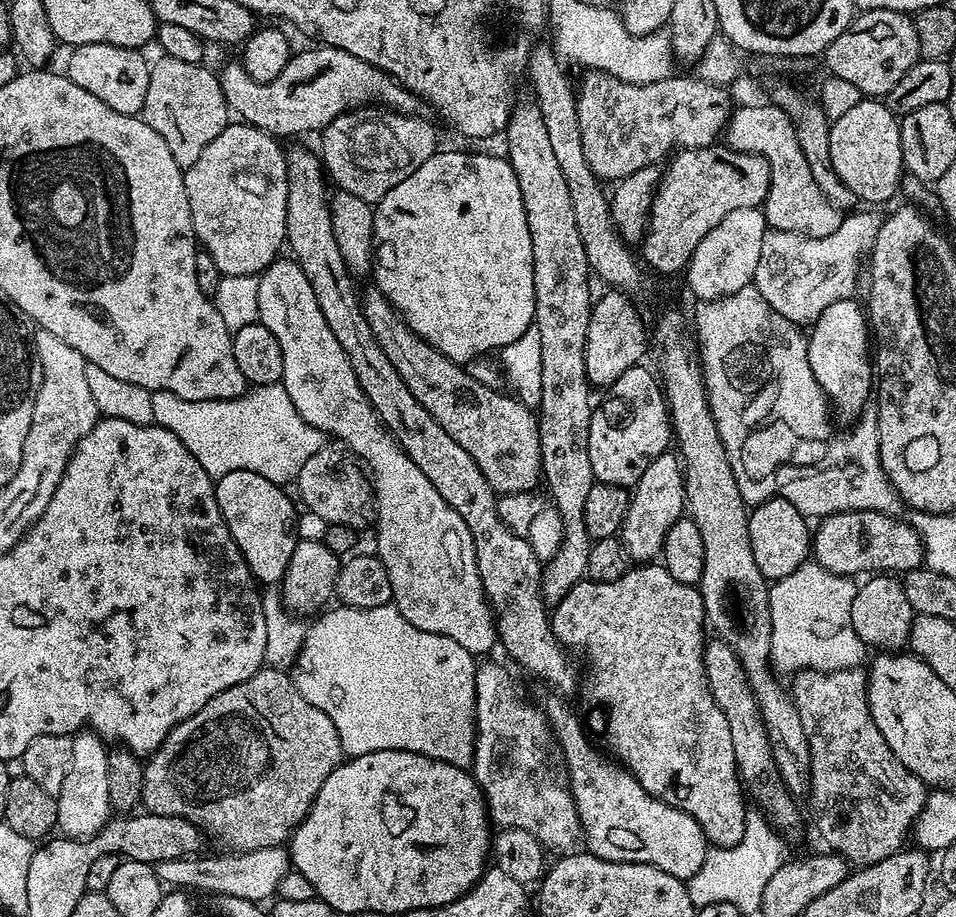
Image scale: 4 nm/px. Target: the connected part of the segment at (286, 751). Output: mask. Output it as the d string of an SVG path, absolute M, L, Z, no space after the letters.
M265 666L250 678L246 678L246 682L238 682L234 686L230 686L230 690L222 690L222 694L210 698L210 702L206 702L206 706L202 706L202 710L198 710L198 714L186 718L178 726L174 726L174 730L170 730L170 734L162 742L162 746L158 746L158 750L147 757L140 798L147 811L186 818L194 826L198 826L201 832L209 837L217 836L222 843L232 847L229 849L236 852L262 850L262 846L284 846L291 841L292 833L296 831L296 828L306 818L308 811L312 809L312 803L318 790L322 790L322 782L326 782L326 778L330 778L330 774L344 759L342 742L338 738L338 730L334 730L334 722L330 722L330 718L326 718L326 714L322 714L322 710L318 710L318 706L310 706L310 702L306 702L306 698L302 698L302 694L298 694L298 686L287 671Z

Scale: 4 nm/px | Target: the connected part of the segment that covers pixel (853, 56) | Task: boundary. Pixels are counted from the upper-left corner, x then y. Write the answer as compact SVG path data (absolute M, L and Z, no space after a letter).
M894 10L861 11L848 25L848 29L822 53L822 61L833 76L858 86L861 97L884 98L902 74L920 61L918 30L913 17Z

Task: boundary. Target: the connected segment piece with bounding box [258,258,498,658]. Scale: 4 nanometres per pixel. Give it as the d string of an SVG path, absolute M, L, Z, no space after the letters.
M276 259L265 272L261 272L259 275L258 314L260 315L259 323L264 324L266 330L270 330L270 334L274 334L274 338L278 338L278 346L282 346L282 370L284 371L282 383L286 393L290 396L291 401L294 402L294 407L298 410L298 414L310 426L317 427L320 432L327 434L329 437L337 436L340 439L337 441L347 448L353 456L362 461L363 467L372 481L372 491L376 502L376 519L374 521L376 548L374 548L374 552L375 555L380 557L382 566L386 566L386 574L390 574L392 603L396 605L397 610L402 614L402 618L406 618L406 622L410 622L410 626L414 626L418 630L426 630L430 634L442 634L446 638L454 638L454 642L458 642L458 646L462 646L462 650L472 653L477 658L483 657L483 652L488 652L492 647L494 649L497 647L498 637L496 634L496 617L492 607L488 605L488 599L482 586L482 578L478 574L478 562L474 554L474 538L470 534L466 522L462 522L462 514L458 514L458 510L451 508L446 502L446 498L442 498L442 494L438 494L438 490L434 490L430 478L426 478L426 474L422 474L422 470L418 470L418 466L414 466L414 462L405 454L404 449L388 433L388 429L380 423L380 417L372 409L372 403L369 402L367 394L362 390L362 386L350 366L350 358L344 353L342 346L338 346L338 338L334 338L334 330L330 330L330 326L326 326L326 318L322 318L322 306L318 306L318 298L314 298L314 289L310 287L306 274L301 270L295 259L284 259Z

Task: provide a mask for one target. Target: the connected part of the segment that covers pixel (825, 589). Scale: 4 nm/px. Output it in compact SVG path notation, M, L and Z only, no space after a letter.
M805 562L794 574L775 581L768 589L772 623L772 666L777 673L805 670L837 672L861 663L866 646L854 634L850 606L857 585L849 577L828 572L815 562Z

